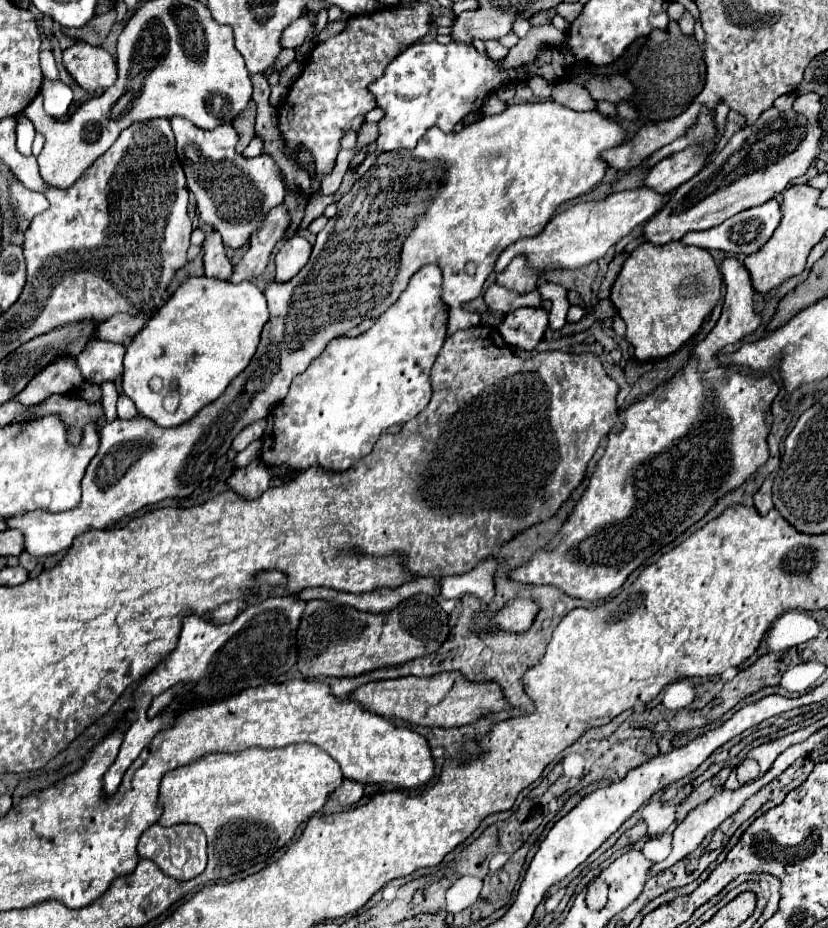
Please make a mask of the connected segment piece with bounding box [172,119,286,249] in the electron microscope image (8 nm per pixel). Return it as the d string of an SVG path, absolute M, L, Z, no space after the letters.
M172 119L172 131L176 135L176 151L186 173L188 189L196 199L200 219L222 235L226 247L242 247L256 231L260 219L284 201L284 181L274 159L264 153L254 159L238 155L234 151L238 135L232 125L204 131L188 123L188 119Z

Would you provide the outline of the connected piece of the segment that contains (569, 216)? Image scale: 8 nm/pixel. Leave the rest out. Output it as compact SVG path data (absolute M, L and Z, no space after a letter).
M638 187L632 191L620 191L620 193L608 195L606 199L600 199L600 201L572 205L570 209L558 213L544 227L540 235L520 239L512 247L508 247L496 261L494 271L502 273L508 267L508 263L520 253L526 253L532 269L540 269L540 271L580 269L590 261L604 257L604 253L612 245L616 245L624 235L628 235L636 225L656 215L668 201L670 201L670 193L658 193L658 191L652 191L650 187Z

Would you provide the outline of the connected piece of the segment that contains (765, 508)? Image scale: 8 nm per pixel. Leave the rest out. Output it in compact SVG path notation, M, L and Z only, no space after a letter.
M768 477L764 481L764 485L758 489L758 493L754 495L754 509L760 513L760 515L766 515L774 505L772 505L772 477Z

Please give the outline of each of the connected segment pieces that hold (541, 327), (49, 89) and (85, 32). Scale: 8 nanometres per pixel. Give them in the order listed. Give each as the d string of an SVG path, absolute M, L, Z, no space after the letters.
M524 307L508 313L498 331L508 345L532 351L542 341L546 327L548 327L548 313L542 307L530 307L530 309Z
M46 81L42 87L44 109L54 119L62 119L72 103L72 89L62 81Z
M108 11L104 15L92 17L84 27L80 29L64 29L64 33L72 39L80 39L80 41L88 41L92 45L102 45L102 41L108 37L112 25L114 25L116 13Z

